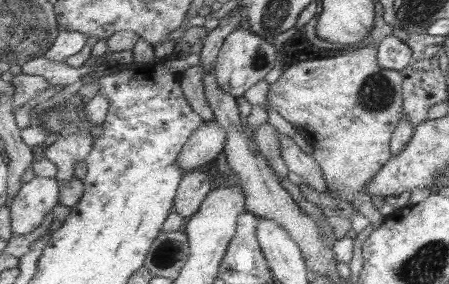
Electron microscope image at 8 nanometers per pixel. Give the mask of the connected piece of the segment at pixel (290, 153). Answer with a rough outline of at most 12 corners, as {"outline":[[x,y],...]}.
{"outline":[[286,134],[281,155],[302,183],[327,192],[325,173],[308,155]]}

